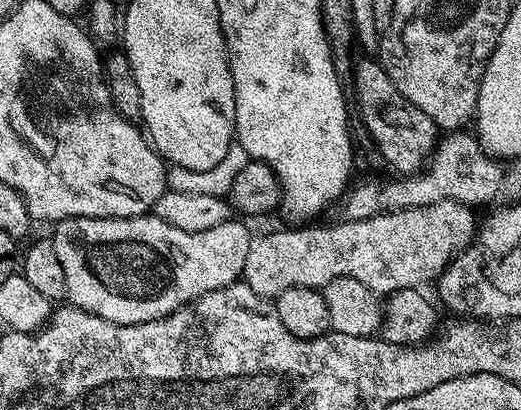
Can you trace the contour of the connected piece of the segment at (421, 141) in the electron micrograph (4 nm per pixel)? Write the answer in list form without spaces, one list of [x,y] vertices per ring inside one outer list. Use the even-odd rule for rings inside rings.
[[[365,56],[365,59],[358,61],[356,65],[353,67],[353,88],[352,93],[354,95],[357,94],[357,106],[361,109],[361,114],[359,114],[360,121],[364,122],[365,127],[367,128],[367,132],[370,136],[373,137],[373,144],[374,147],[380,152],[382,163],[387,167],[390,166],[390,171],[396,172],[398,175],[401,176],[412,176],[422,170],[425,169],[427,163],[432,159],[434,150],[437,149],[437,144],[439,141],[439,127],[435,125],[435,123],[431,120],[431,116],[427,116],[427,112],[423,112],[419,108],[415,108],[415,104],[411,104],[411,100],[407,100],[402,96],[399,92],[399,88],[395,88],[395,80],[391,80],[391,76],[387,76],[387,72],[382,68],[380,61],[374,60],[373,62],[371,59],[372,57]]]

